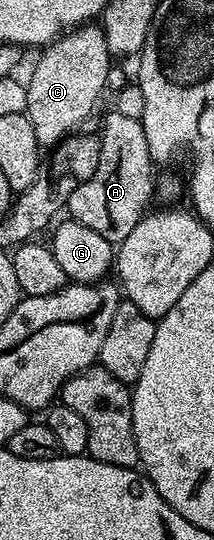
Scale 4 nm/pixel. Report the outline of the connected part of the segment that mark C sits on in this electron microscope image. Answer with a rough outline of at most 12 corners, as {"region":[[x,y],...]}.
{"region":[[97,25],[38,55],[25,114],[53,149],[96,109],[111,56]]}

